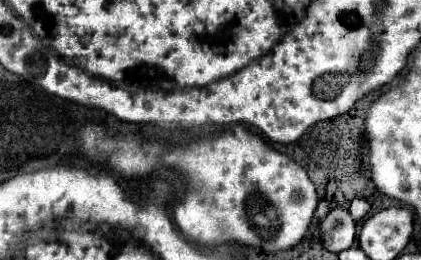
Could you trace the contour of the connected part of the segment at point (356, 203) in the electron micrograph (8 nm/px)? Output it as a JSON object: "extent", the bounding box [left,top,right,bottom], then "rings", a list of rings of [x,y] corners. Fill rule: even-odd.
{"extent":[349,198,369,220],"rings":[[[353,198],[351,200],[351,206],[349,206],[349,212],[351,212],[351,216],[355,218],[355,220],[361,220],[367,212],[369,212],[369,202],[365,200],[365,198]]]}

